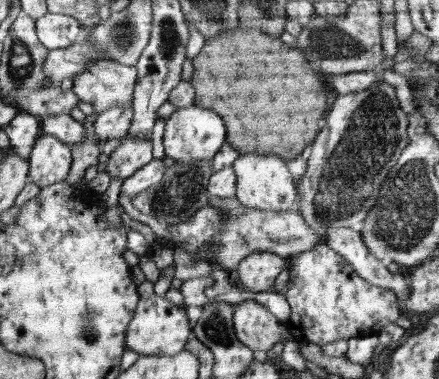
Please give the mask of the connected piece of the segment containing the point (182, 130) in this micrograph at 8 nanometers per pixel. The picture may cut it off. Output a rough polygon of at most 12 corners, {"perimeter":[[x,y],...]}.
{"perimeter":[[195,104],[165,122],[176,162],[211,161],[225,141],[221,116]]}

